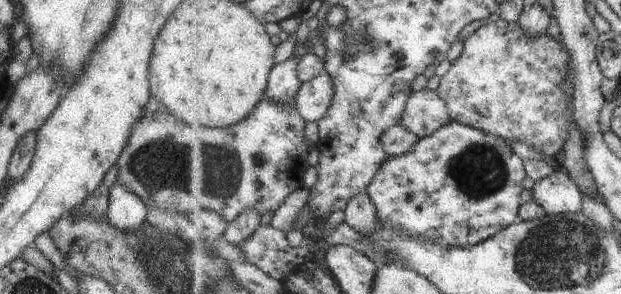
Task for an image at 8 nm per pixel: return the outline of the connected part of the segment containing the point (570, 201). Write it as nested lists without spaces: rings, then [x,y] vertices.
[[[556,171],[534,183],[533,198],[548,215],[583,212],[583,192],[568,173]]]

